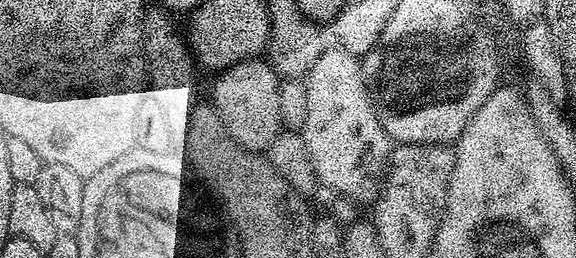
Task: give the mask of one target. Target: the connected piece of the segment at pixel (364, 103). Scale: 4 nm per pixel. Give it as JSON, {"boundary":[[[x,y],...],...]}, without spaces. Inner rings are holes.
{"boundary":[[[344,45],[326,46],[303,80],[306,85],[306,125],[302,134],[317,182],[335,194],[349,196],[357,203],[367,205],[375,202],[382,192],[394,147],[372,103],[361,56],[346,48]]]}

